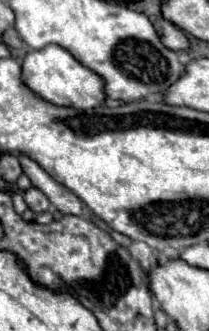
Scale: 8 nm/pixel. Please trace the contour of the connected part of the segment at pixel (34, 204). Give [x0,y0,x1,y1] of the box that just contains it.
[24,188,50,214]

